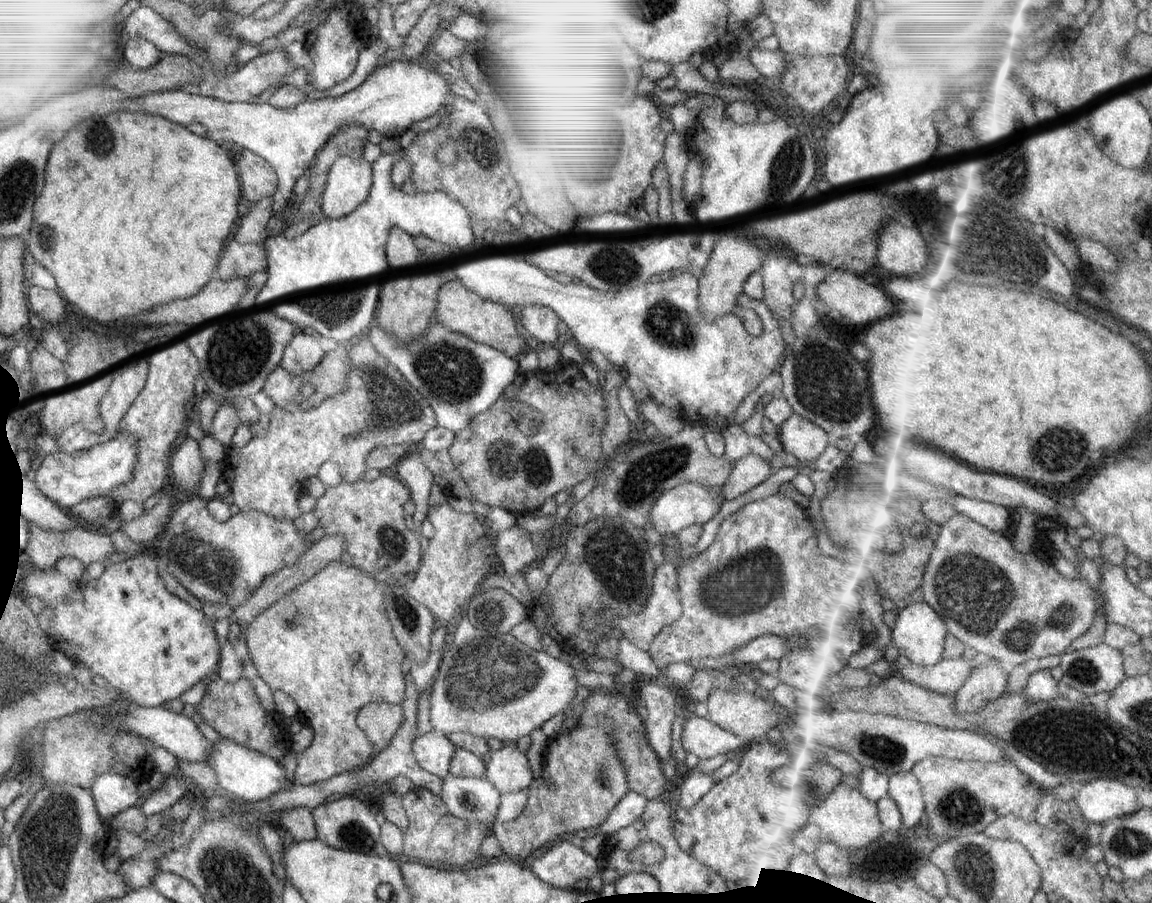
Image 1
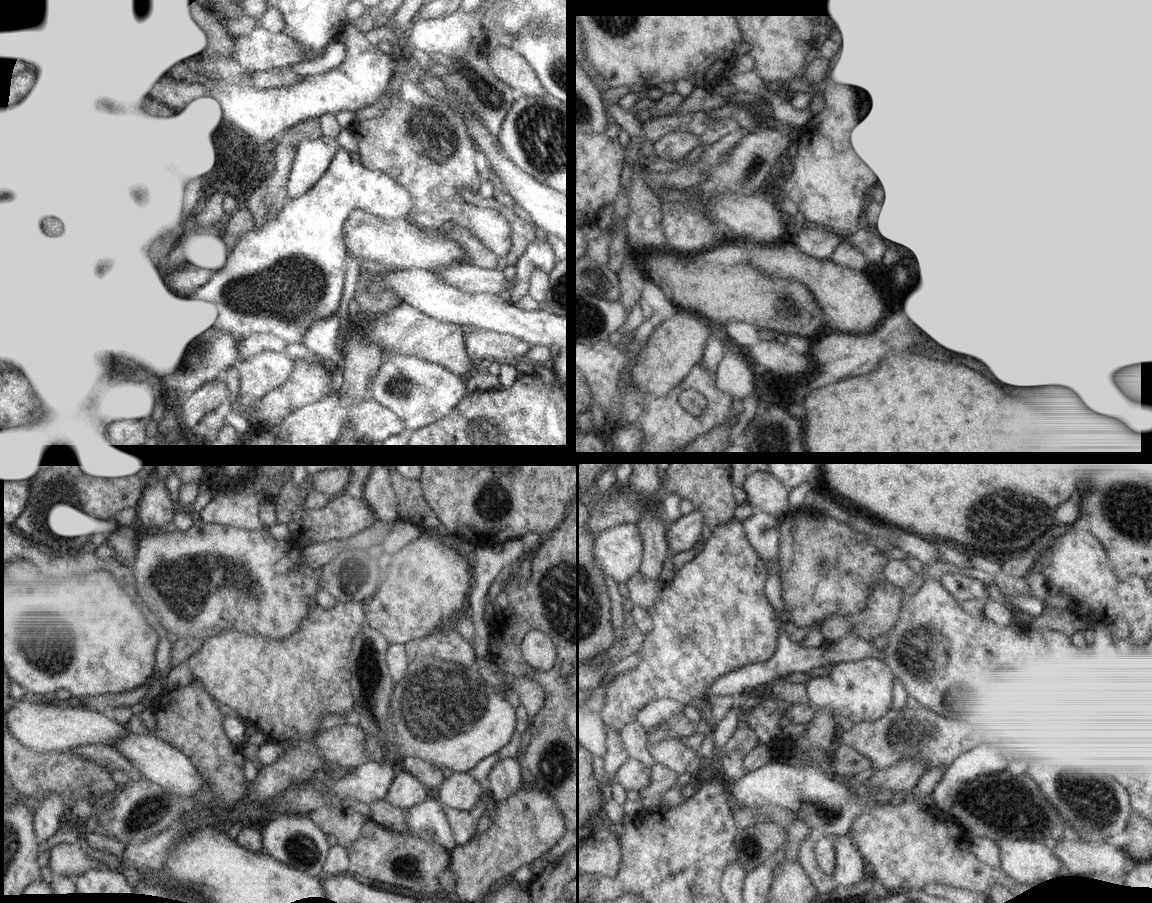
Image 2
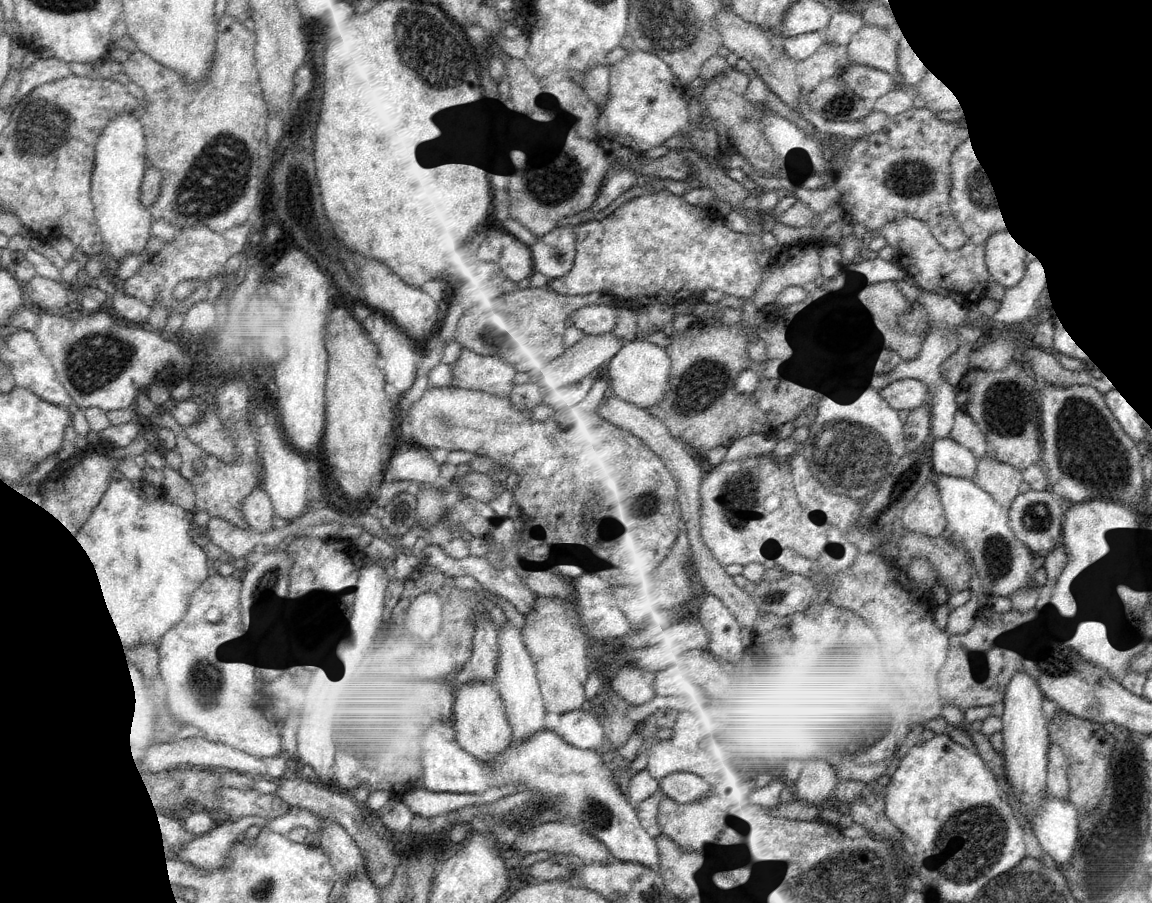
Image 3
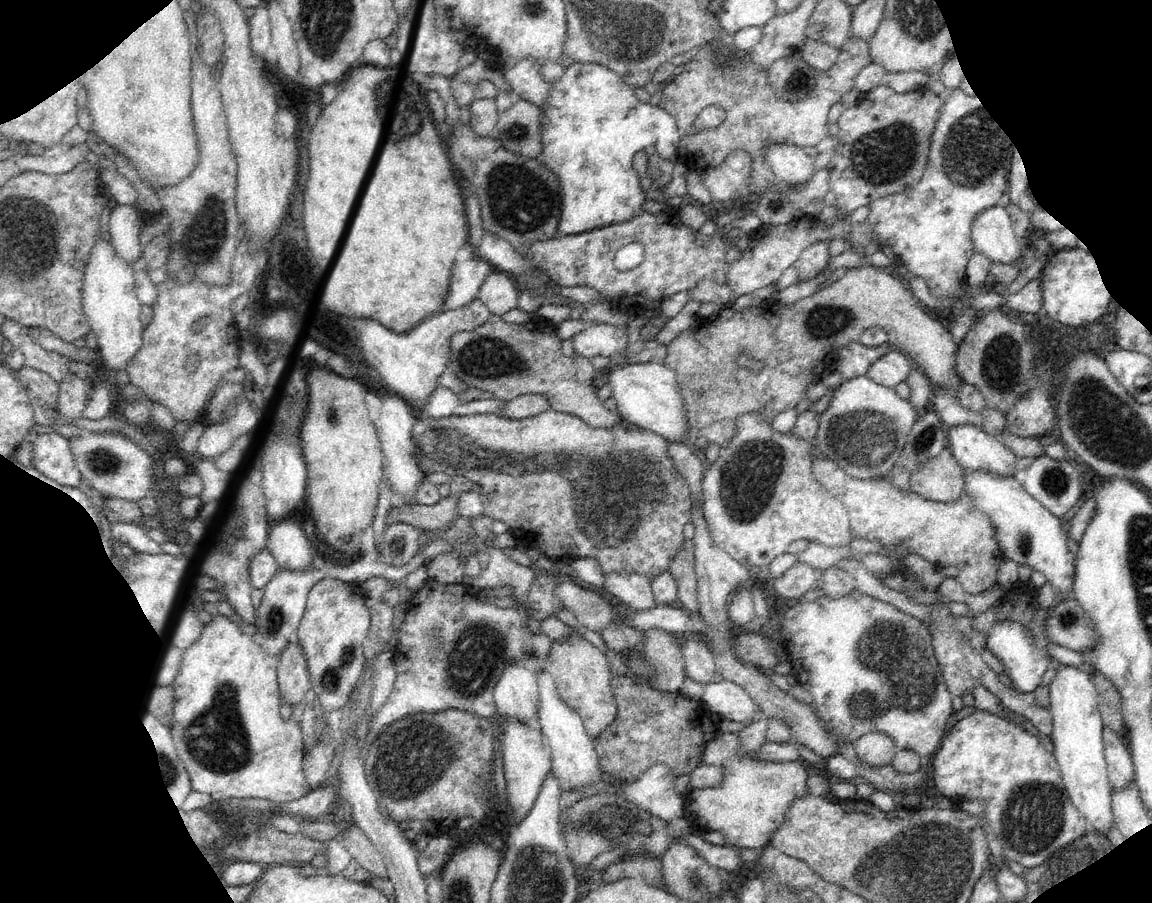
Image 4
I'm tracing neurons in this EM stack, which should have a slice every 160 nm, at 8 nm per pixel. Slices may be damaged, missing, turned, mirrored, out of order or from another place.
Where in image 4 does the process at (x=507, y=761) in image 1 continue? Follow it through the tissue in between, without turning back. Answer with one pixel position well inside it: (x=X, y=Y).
(x=890, y=369)

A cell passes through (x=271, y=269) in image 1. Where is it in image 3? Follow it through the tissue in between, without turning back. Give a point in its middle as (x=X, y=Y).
(x=577, y=782)

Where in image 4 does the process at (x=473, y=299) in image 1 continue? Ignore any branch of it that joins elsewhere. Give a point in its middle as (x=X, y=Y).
(x=582, y=674)

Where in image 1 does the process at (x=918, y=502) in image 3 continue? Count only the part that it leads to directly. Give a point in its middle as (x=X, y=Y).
(x=380, y=722)

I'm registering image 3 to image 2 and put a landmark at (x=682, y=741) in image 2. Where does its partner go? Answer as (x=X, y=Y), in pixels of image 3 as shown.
(x=773, y=227)

